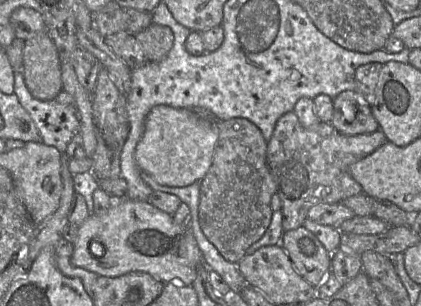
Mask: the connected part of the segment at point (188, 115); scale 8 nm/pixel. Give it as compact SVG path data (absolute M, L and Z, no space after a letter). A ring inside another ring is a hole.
M157 105L146 117L145 130L136 145L134 159L141 172L150 175L158 184L185 187L200 182L206 175L213 161L217 140L217 123L200 118L192 109Z

